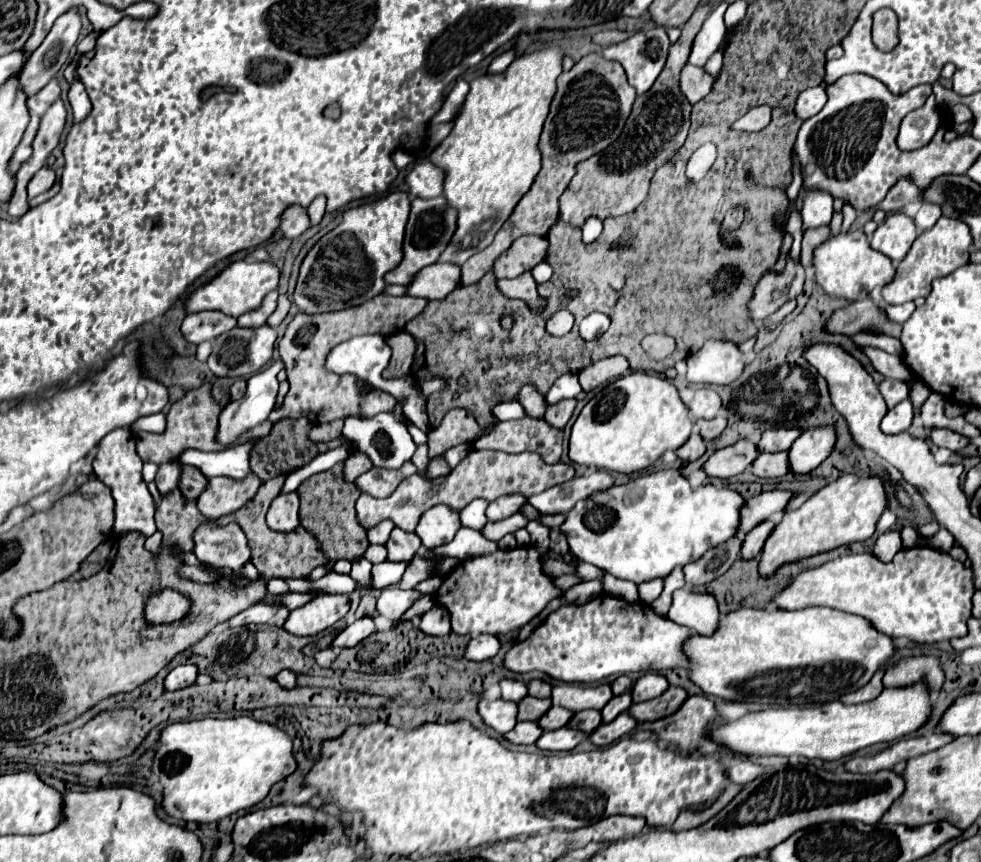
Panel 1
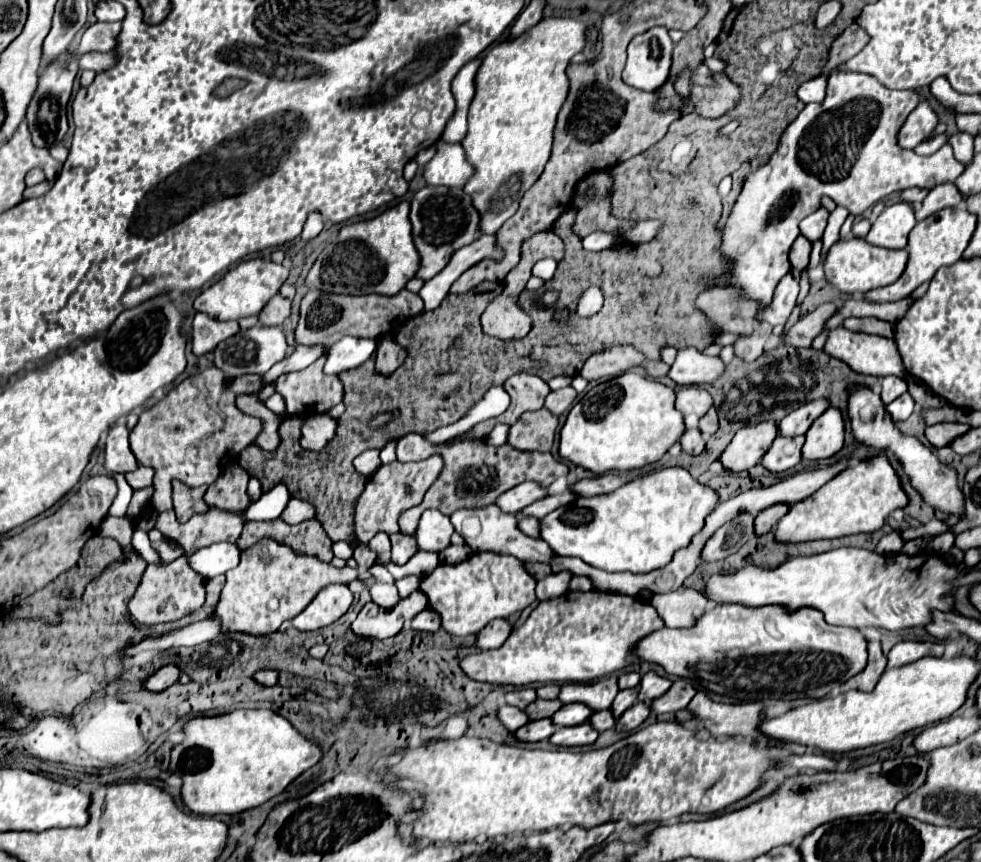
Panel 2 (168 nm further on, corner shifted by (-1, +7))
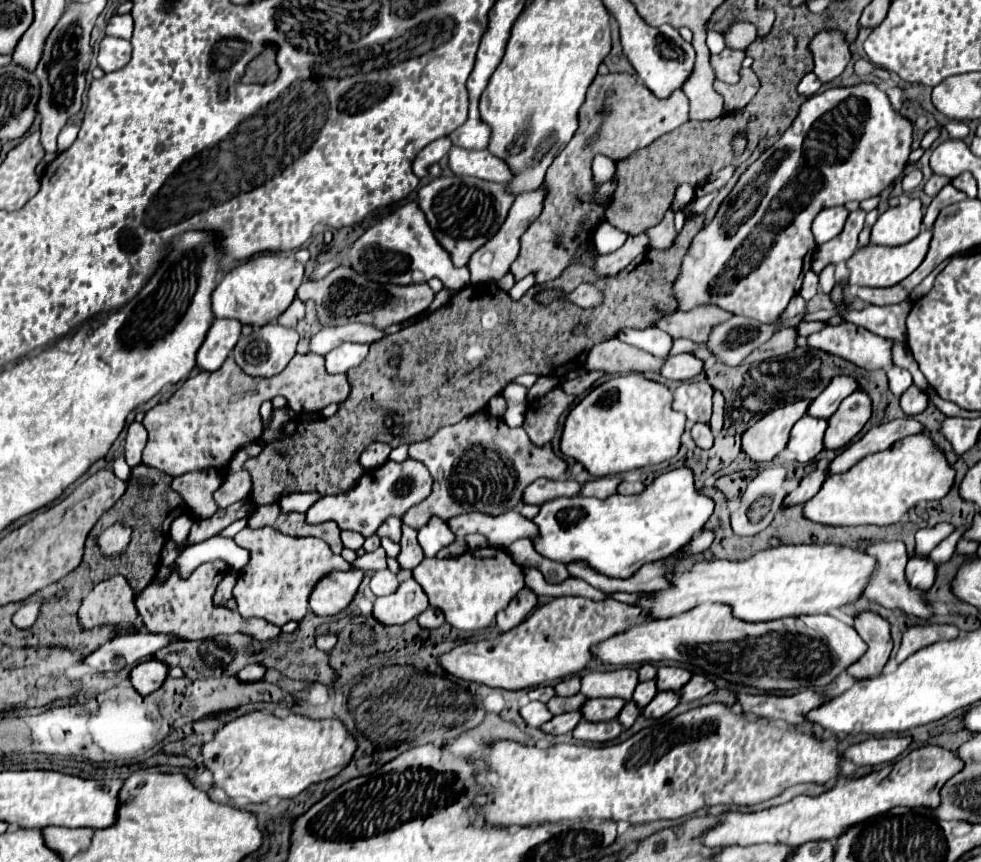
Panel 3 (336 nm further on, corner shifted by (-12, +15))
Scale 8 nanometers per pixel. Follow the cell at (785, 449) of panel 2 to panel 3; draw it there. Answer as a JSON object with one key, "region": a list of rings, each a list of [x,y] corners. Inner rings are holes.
{"region":[[[805,415],[795,423],[787,451],[791,451],[801,463],[815,459],[815,455],[823,449],[825,429],[827,429],[827,419]]]}

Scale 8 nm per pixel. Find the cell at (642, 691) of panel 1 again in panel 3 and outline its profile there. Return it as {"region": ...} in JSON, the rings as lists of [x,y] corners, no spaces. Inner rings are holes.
{"region":[[[659,667],[657,689],[659,691],[681,691],[681,687],[691,679],[691,673],[683,667]]]}

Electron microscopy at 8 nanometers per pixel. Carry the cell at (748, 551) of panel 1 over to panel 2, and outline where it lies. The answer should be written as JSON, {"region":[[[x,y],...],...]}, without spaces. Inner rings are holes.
{"region":[[[774,505],[774,507],[768,507],[764,511],[760,511],[754,519],[754,531],[756,535],[762,535],[762,533],[770,533],[770,529],[780,521],[780,517],[784,517],[788,513],[788,505]]]}

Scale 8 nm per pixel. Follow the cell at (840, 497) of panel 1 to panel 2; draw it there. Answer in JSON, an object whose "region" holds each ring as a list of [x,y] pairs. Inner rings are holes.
{"region":[[[880,453],[856,467],[844,469],[842,473],[838,473],[838,477],[830,479],[808,499],[794,503],[790,511],[780,519],[774,537],[778,537],[778,541],[806,543],[816,539],[836,539],[854,533],[872,533],[884,525],[886,517],[894,509],[904,507],[906,503],[908,497],[900,487],[898,475],[888,463],[886,453]]]}

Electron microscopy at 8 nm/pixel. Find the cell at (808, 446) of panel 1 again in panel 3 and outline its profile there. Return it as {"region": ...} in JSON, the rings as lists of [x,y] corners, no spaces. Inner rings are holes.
{"region":[[[857,389],[849,397],[843,399],[837,413],[829,419],[829,427],[825,431],[825,449],[841,449],[845,447],[871,419],[871,399],[865,391]]]}

